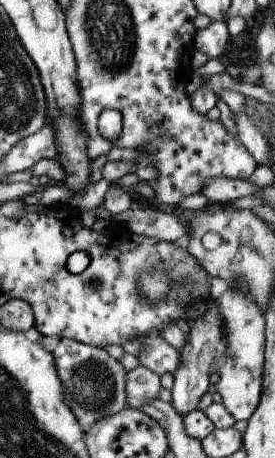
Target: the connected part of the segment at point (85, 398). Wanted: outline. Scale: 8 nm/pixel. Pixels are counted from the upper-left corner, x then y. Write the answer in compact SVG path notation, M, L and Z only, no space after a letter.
M59 338L51 352L58 379L61 381L64 403L72 411L82 432L96 421L118 413L125 405L125 370L118 360L110 357L104 348L80 343L72 338Z

